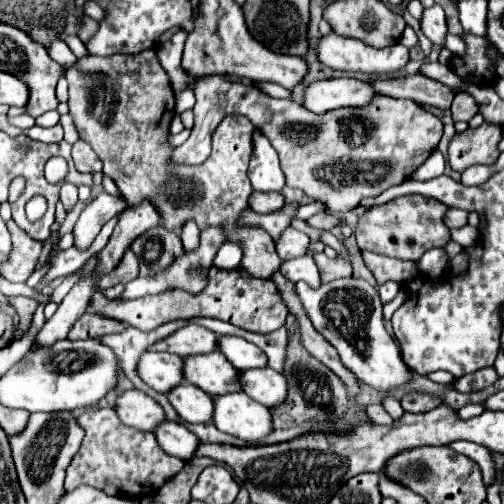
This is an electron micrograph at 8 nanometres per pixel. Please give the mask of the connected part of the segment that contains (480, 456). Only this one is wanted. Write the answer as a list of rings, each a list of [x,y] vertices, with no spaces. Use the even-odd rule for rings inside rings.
[[[454,441],[450,445],[456,453],[462,453],[466,457],[470,457],[474,463],[478,463],[480,471],[482,471],[482,479],[484,479],[484,487],[490,487],[494,483],[494,459],[488,447],[476,445],[476,443],[468,443],[468,441]]]

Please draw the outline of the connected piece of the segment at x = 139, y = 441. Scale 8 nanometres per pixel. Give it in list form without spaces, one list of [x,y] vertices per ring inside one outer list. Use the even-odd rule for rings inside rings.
[[[94,407],[80,413],[78,423],[86,431],[86,437],[80,445],[80,451],[66,469],[66,491],[76,489],[78,485],[92,485],[106,491],[108,495],[152,495],[160,485],[164,485],[184,467],[182,459],[160,451],[160,445],[156,443],[156,437],[152,433],[126,427],[108,407]]]

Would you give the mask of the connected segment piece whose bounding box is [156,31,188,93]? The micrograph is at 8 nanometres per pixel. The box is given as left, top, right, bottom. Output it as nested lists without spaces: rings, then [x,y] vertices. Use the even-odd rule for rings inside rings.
[[[178,31],[168,43],[162,43],[156,47],[158,59],[162,63],[162,67],[168,71],[172,87],[176,93],[182,91],[180,83],[184,83],[184,75],[180,75],[180,55],[182,55],[182,47],[184,47],[184,39],[188,35],[184,35],[184,31]]]

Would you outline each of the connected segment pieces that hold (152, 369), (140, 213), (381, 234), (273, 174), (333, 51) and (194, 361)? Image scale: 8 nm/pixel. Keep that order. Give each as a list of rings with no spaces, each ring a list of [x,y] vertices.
[[[142,353],[136,373],[154,391],[168,393],[172,387],[182,383],[180,367],[182,357],[176,357],[172,353]]]
[[[142,201],[136,207],[128,207],[116,223],[116,229],[108,241],[108,245],[104,247],[102,253],[98,253],[100,265],[102,267],[114,267],[120,259],[120,255],[124,255],[124,251],[130,247],[132,239],[136,239],[136,235],[156,227],[160,223],[160,213],[154,207],[154,203],[150,201]]]
[[[402,195],[384,205],[376,205],[368,209],[358,221],[354,233],[358,247],[378,255],[418,261],[428,249],[444,247],[450,241],[450,231],[442,221],[446,209],[448,207],[444,203],[424,195]]]
[[[258,129],[252,133],[252,145],[252,159],[248,167],[252,187],[256,191],[280,191],[286,183],[274,147]]]
[[[336,33],[322,35],[318,39],[316,57],[324,65],[333,70],[368,73],[394,73],[402,69],[408,61],[408,49],[400,43],[374,49],[364,43],[358,43],[358,39],[340,37]]]
[[[216,351],[184,357],[184,367],[182,367],[184,381],[200,387],[210,397],[240,391],[236,375],[238,371],[232,365],[228,365],[224,355]]]

